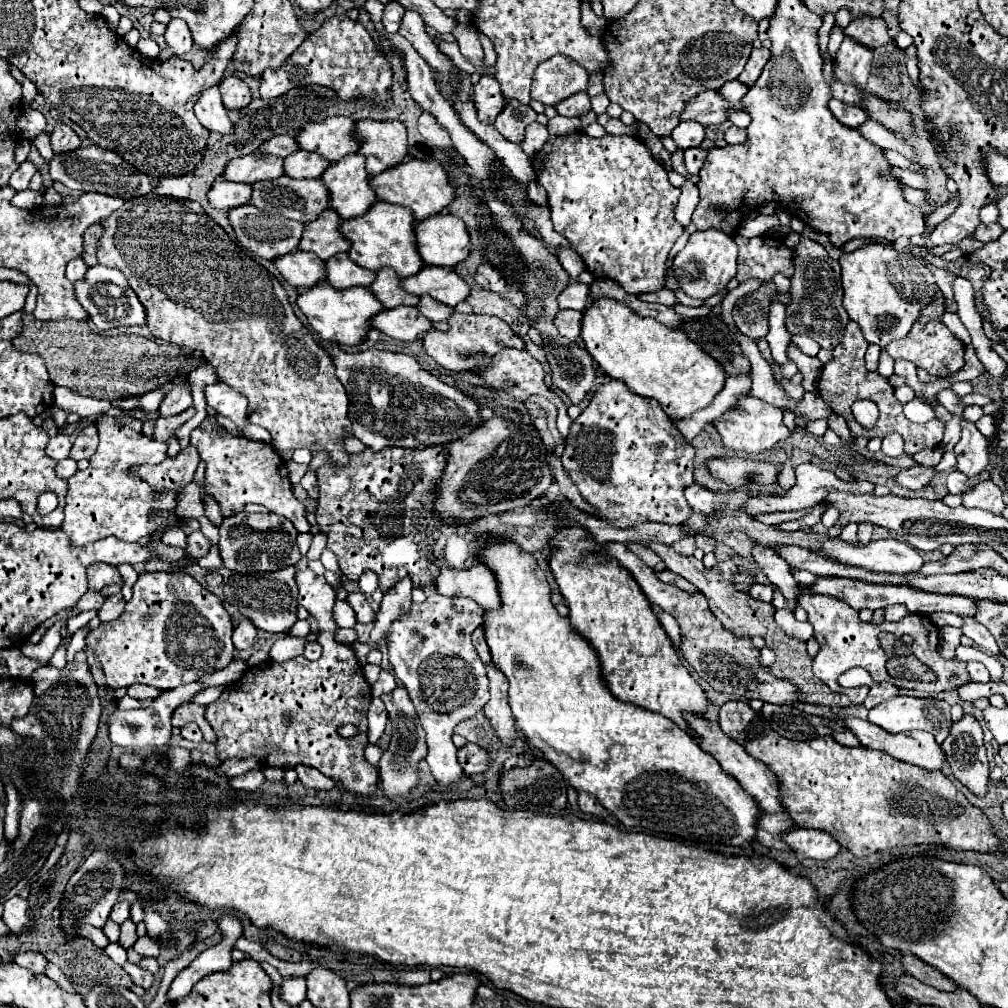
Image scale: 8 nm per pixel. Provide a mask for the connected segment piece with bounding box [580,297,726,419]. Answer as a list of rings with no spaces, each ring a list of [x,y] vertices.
[[[600,297],[582,313],[582,333],[586,351],[594,357],[600,369],[628,385],[632,393],[656,399],[670,417],[684,419],[712,403],[724,387],[724,369],[708,357],[686,333],[670,329],[652,317],[634,313],[620,301]]]

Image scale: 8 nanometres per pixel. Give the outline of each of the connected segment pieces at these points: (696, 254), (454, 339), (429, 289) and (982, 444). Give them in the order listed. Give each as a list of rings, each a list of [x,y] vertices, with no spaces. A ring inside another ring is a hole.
[[[708,229],[708,231],[694,231],[686,243],[686,247],[674,257],[674,271],[680,283],[680,289],[696,299],[708,299],[722,289],[726,289],[728,281],[736,277],[736,259],[738,249],[730,235],[722,231]]]
[[[454,313],[450,329],[446,333],[430,329],[424,335],[424,349],[430,357],[434,357],[444,369],[450,371],[478,371],[484,369],[490,359],[500,351],[500,347],[514,347],[514,349],[524,349],[524,341],[500,319],[500,317],[490,317],[490,315],[462,315]]]
[[[426,265],[420,273],[402,281],[408,293],[414,295],[430,295],[436,301],[446,305],[458,305],[470,295],[470,287],[464,279],[460,279],[452,269],[446,267],[430,267]]]
[[[962,419],[962,439],[954,447],[958,457],[956,469],[966,477],[978,477],[988,467],[988,439],[976,429],[974,423]]]

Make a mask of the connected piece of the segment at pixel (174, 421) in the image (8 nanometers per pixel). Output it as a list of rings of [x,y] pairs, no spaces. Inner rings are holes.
[[[190,407],[190,409],[186,409],[184,413],[178,413],[178,415],[174,415],[174,417],[160,417],[156,423],[154,423],[154,433],[152,433],[152,437],[154,439],[164,439],[164,443],[168,443],[167,455],[168,457],[176,457],[178,455],[178,451],[180,451],[180,445],[178,445],[178,441],[176,441],[176,437],[174,437],[174,431],[180,427],[180,425],[184,425],[190,417],[194,417],[194,407]]]

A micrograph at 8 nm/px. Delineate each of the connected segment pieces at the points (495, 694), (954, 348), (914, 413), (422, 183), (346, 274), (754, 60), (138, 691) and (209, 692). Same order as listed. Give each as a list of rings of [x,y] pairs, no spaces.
[[[488,665],[486,669],[490,677],[490,701],[484,705],[484,713],[490,725],[494,727],[500,743],[504,747],[512,747],[518,737],[518,731],[508,705],[508,681],[496,669],[496,665]]]
[[[938,293],[938,301],[934,301],[932,305],[928,305],[924,309],[924,313],[920,315],[920,321],[916,327],[910,329],[910,333],[900,339],[900,341],[892,341],[888,347],[886,347],[886,353],[894,359],[908,359],[912,361],[916,367],[922,367],[928,371],[928,375],[934,375],[934,377],[946,377],[946,375],[952,375],[959,371],[964,365],[964,352],[965,345],[956,339],[946,325],[942,325],[938,321],[938,315],[942,315],[944,311],[940,309],[940,297],[942,293]]]
[[[914,397],[910,403],[904,405],[904,415],[912,423],[926,423],[926,421],[934,419],[934,409],[930,409],[930,405],[926,405],[918,397]]]
[[[434,159],[404,161],[396,167],[388,169],[386,173],[374,175],[370,179],[370,185],[376,191],[376,197],[380,201],[388,201],[388,203],[396,203],[396,205],[404,205],[404,207],[412,209],[416,221],[422,221],[430,215],[438,215],[456,199],[456,187],[450,183],[448,173],[440,165],[440,161],[434,161]]]
[[[338,253],[336,257],[326,261],[326,281],[336,289],[354,287],[354,285],[370,287],[374,279],[376,279],[376,273],[356,265],[348,257],[348,253]]]
[[[754,49],[752,51],[752,55],[750,55],[750,59],[748,59],[748,63],[746,63],[746,67],[744,67],[744,71],[742,71],[742,75],[738,77],[742,83],[746,83],[746,85],[754,85],[756,83],[756,79],[758,79],[758,75],[762,73],[762,67],[766,65],[766,61],[768,61],[768,57],[770,57],[770,51],[768,49]]]
[[[132,685],[128,687],[128,695],[138,699],[138,701],[144,701],[144,699],[156,699],[162,691],[154,689],[154,687],[148,687],[148,685]]]
[[[208,687],[208,689],[204,689],[202,693],[194,695],[192,701],[194,701],[194,703],[200,703],[200,705],[210,705],[212,701],[216,701],[216,699],[220,697],[222,689],[224,689],[224,687]]]

